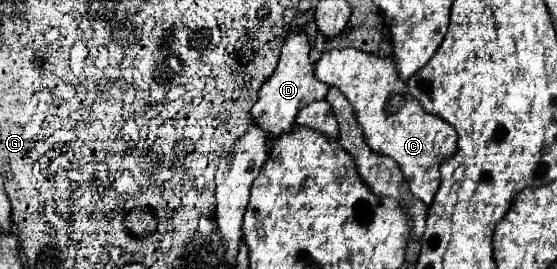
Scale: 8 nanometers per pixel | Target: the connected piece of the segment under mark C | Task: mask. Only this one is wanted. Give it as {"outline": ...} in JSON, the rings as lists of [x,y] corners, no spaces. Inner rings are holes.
{"outline":[[[330,49],[330,51],[324,51],[320,61],[316,63],[316,77],[326,85],[338,87],[348,97],[348,101],[352,103],[352,107],[356,111],[358,123],[364,129],[364,137],[366,137],[366,143],[370,145],[370,149],[396,159],[396,163],[400,165],[404,177],[410,185],[410,191],[418,199],[422,199],[426,205],[430,205],[438,191],[438,185],[440,185],[440,165],[442,165],[442,161],[446,161],[446,157],[452,157],[452,153],[456,151],[458,133],[450,123],[446,123],[444,119],[440,119],[432,113],[426,113],[422,109],[422,105],[416,101],[416,97],[408,91],[406,81],[400,79],[394,57],[378,57],[378,55],[372,55],[366,51],[358,51],[358,49],[340,49],[340,51]]]}

